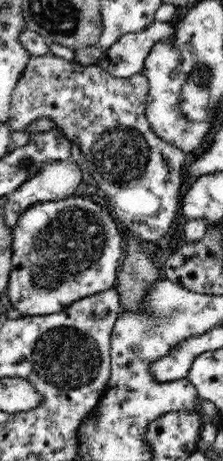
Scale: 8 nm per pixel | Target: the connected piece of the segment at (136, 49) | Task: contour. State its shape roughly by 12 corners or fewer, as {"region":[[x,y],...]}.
{"region":[[154,21],[123,34],[99,60],[116,78],[142,73],[158,41],[174,24]]}

